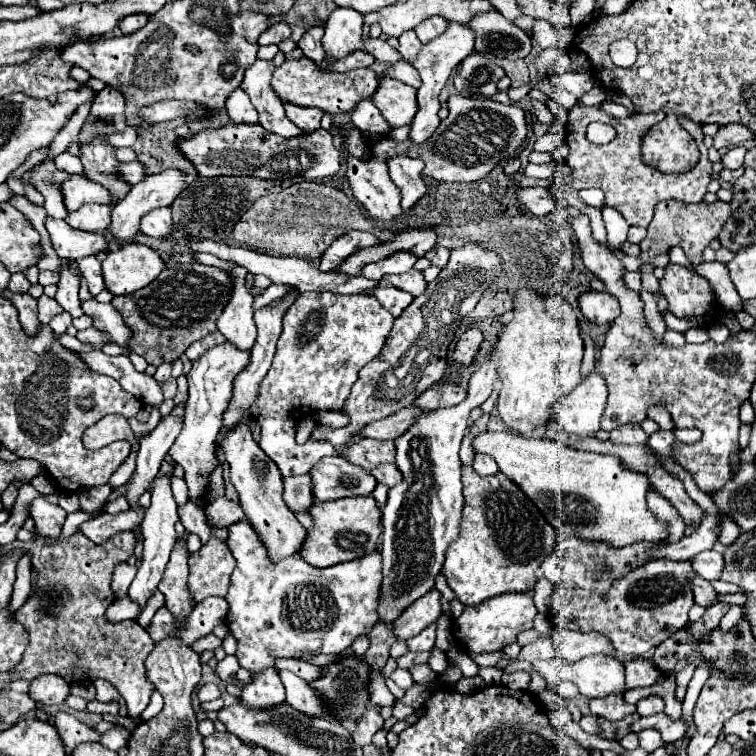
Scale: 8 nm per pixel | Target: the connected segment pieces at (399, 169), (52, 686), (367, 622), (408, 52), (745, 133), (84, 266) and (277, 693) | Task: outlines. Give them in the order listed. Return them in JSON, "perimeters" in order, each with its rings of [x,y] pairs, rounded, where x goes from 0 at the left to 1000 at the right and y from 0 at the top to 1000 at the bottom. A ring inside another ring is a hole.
{"perimeters":[[[[516,209],[513,212],[516,235],[532,251],[532,275],[540,278],[563,257],[563,243],[558,238],[558,214],[550,209]]],[[[58,892],[58,894],[50,894],[42,899],[37,918],[50,931],[74,934],[74,931],[82,931],[87,926],[87,921],[93,918],[93,907],[77,894]]],[[[315,690],[302,696],[302,704],[302,728],[312,738],[312,751],[304,762],[302,786],[296,788],[304,802],[299,825],[315,849],[312,870],[317,881],[325,884],[333,894],[352,884],[362,884],[368,870],[394,870],[399,865],[452,865],[474,841],[487,839],[487,833],[503,823],[500,802],[505,778],[505,733],[500,728],[463,743],[450,743],[434,751],[415,751],[397,741],[397,735],[362,743],[354,735],[354,728],[341,704],[331,693]],[[392,775],[397,775],[397,786],[389,786]]],[[[540,40],[540,42],[534,42],[529,50],[529,71],[534,74],[534,77],[548,77],[548,71],[553,71],[553,66],[556,66],[556,56],[553,56],[553,48],[545,42],[545,40]]],[[[960,164],[952,167],[950,175],[944,177],[944,196],[955,198],[955,196],[971,196],[984,185],[995,185],[997,177],[992,177],[992,172],[987,172],[987,167],[981,164]]],[[[114,339],[101,344],[106,362],[116,373],[116,384],[122,392],[130,392],[138,384],[138,370],[135,370],[135,357],[132,357],[132,344],[127,339]]],[[[365,886],[347,892],[347,897],[336,897],[317,918],[317,929],[331,939],[354,939],[360,934],[370,934],[376,926],[378,915]]]]}

